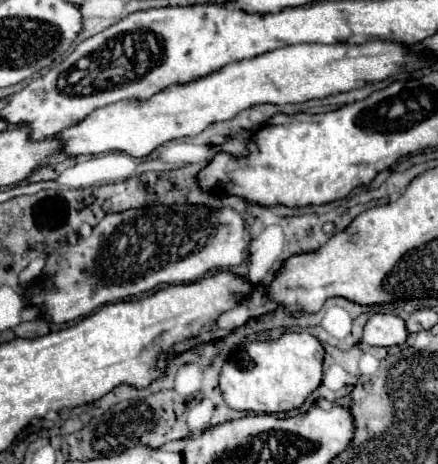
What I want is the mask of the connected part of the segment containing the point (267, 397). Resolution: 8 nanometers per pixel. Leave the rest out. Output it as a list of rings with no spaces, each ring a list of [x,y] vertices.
[[[284,333],[276,341],[256,341],[246,345],[244,355],[230,359],[220,373],[224,401],[236,411],[286,413],[298,409],[306,397],[322,383],[324,347],[310,333]]]

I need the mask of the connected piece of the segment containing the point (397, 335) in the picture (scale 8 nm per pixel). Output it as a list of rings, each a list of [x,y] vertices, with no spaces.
[[[376,313],[368,319],[362,335],[364,345],[380,345],[380,347],[390,347],[390,345],[402,345],[408,339],[408,329],[406,321],[396,315],[384,315]]]

